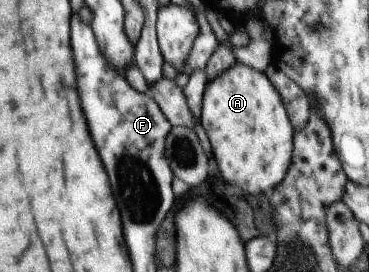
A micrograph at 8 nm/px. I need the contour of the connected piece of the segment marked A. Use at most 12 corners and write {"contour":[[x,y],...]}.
{"contour":[[264,72],[206,81],[200,125],[243,192],[285,176],[294,130]]}

